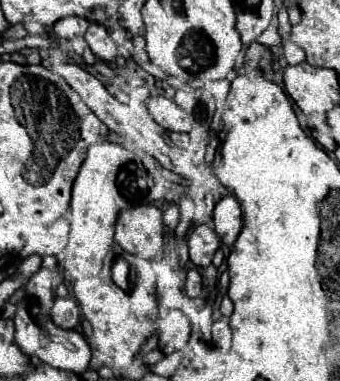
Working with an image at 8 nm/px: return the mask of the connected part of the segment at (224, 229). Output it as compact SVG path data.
M223 196L215 204L215 230L225 244L235 244L243 230L243 210L235 196Z

